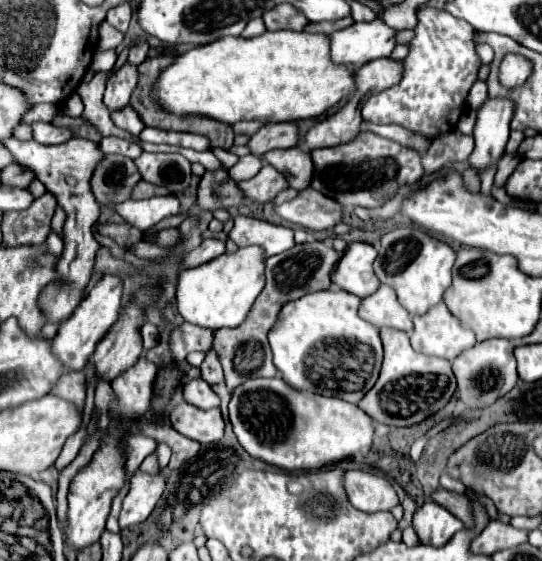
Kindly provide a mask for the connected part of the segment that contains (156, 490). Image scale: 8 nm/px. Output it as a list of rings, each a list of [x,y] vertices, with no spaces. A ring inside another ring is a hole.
[[[136,470],[132,476],[130,492],[124,498],[124,504],[118,516],[120,528],[128,528],[132,524],[144,522],[154,510],[162,492],[164,492],[164,478],[160,474],[150,476]]]

